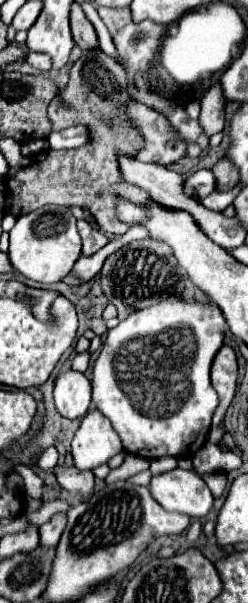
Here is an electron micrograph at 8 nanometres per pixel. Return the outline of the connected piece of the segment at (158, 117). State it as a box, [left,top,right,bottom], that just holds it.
[127,102,187,166]

